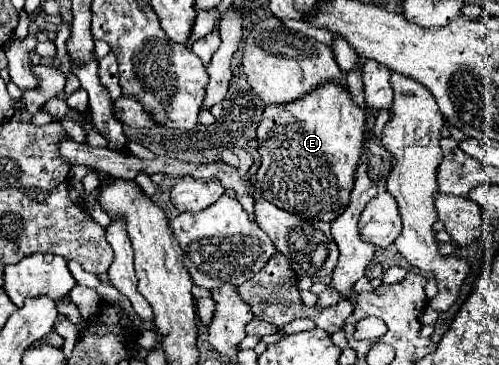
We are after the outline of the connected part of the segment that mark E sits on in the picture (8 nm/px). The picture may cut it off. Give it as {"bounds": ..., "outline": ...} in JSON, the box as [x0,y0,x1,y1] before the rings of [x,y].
{"bounds":[256,82,366,222],"outline":[[[330,82],[330,86],[318,86],[314,94],[306,94],[306,98],[298,98],[298,102],[286,102],[286,106],[266,106],[258,124],[258,152],[262,162],[256,180],[262,196],[292,214],[332,222],[348,206],[348,196],[354,186],[354,170],[360,162],[366,132],[366,110],[352,100],[348,88],[342,90],[342,86],[334,86],[334,82]]]}

